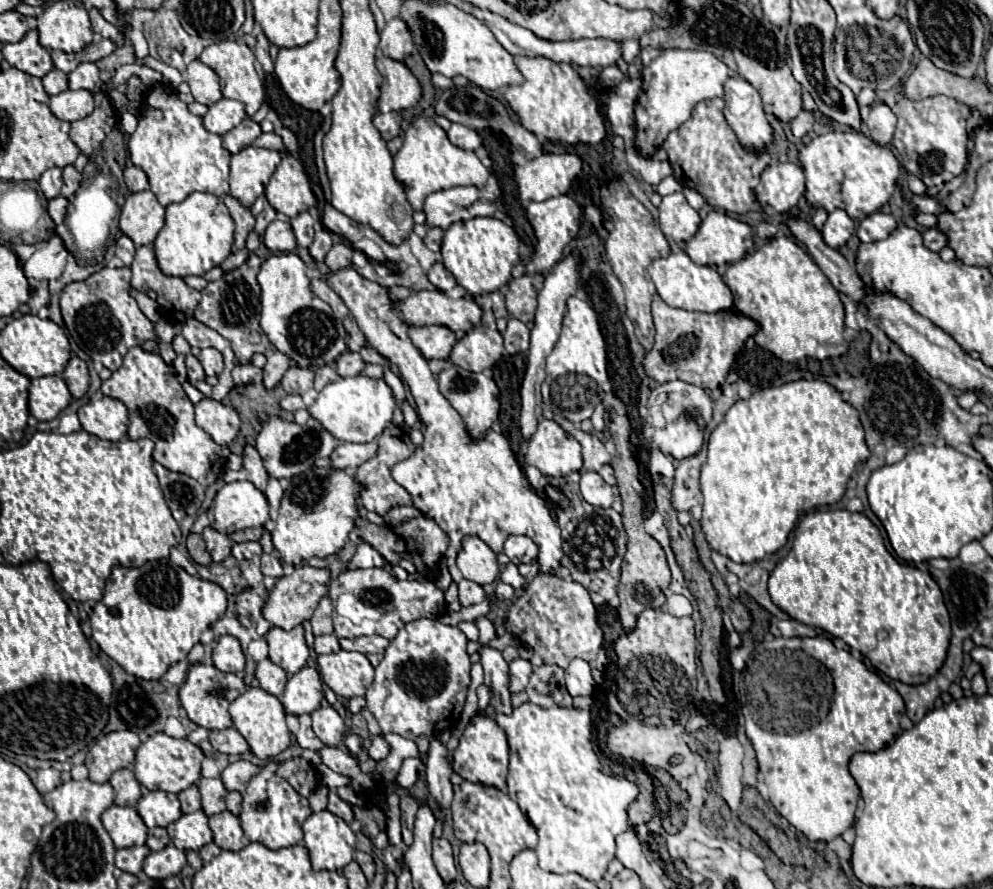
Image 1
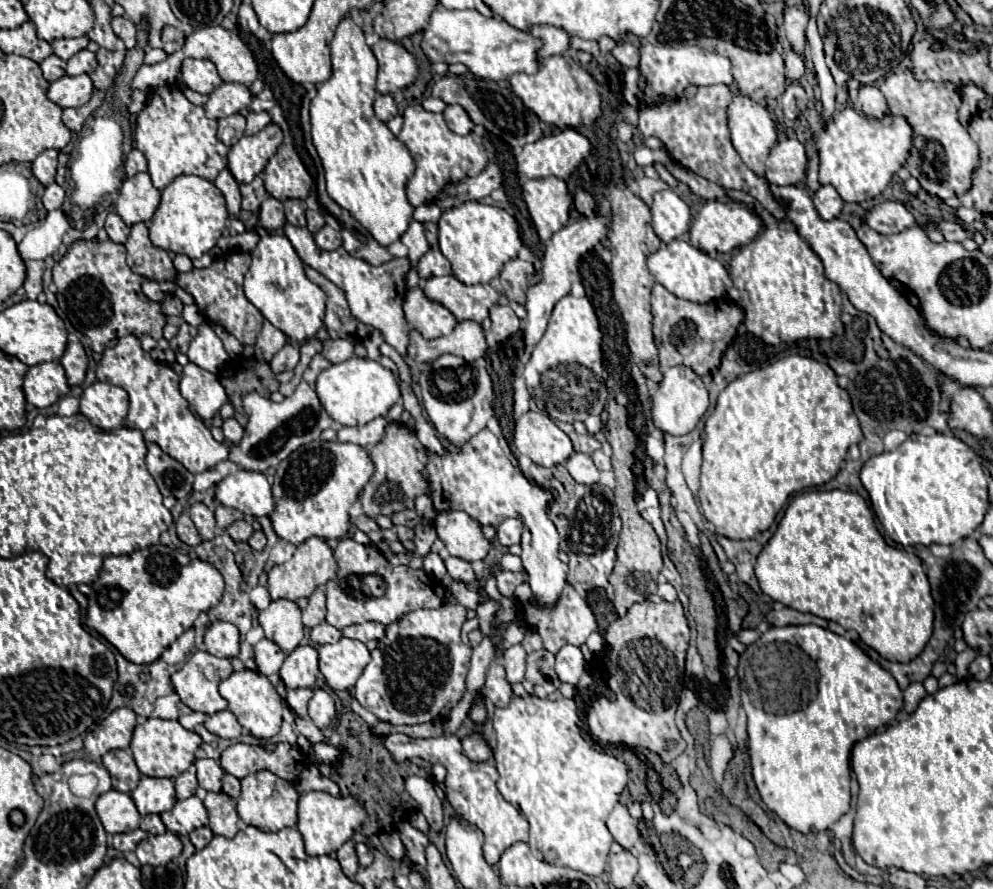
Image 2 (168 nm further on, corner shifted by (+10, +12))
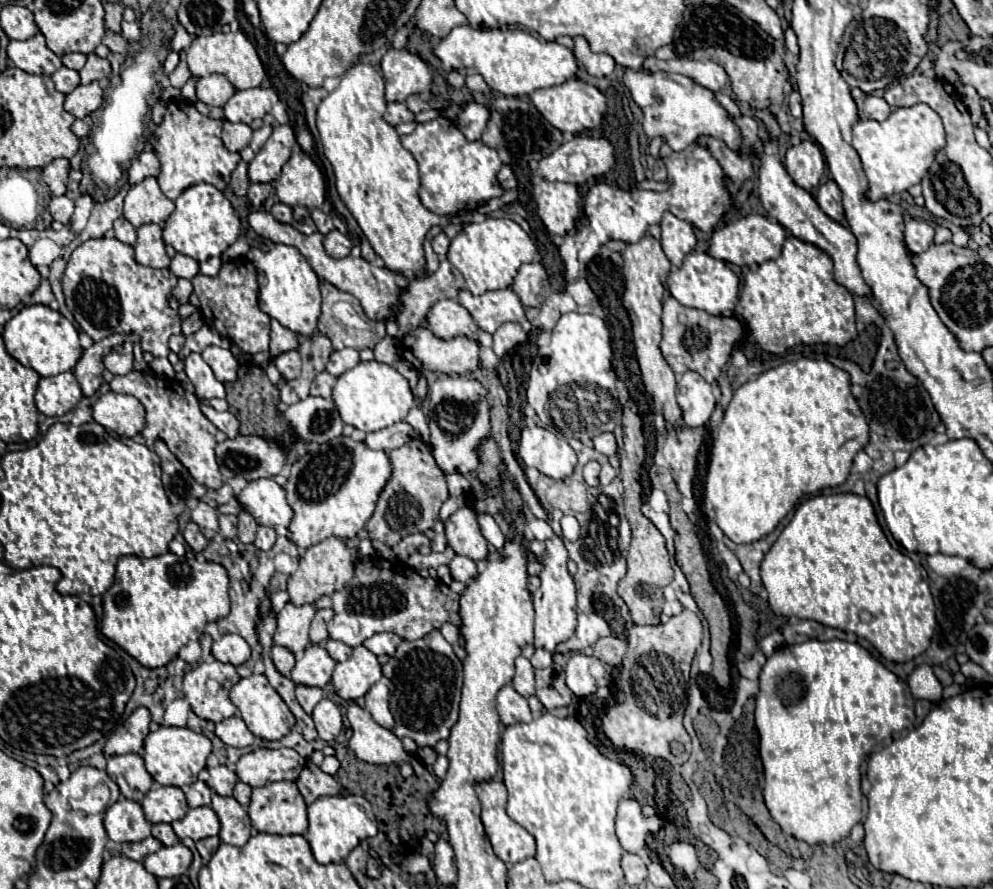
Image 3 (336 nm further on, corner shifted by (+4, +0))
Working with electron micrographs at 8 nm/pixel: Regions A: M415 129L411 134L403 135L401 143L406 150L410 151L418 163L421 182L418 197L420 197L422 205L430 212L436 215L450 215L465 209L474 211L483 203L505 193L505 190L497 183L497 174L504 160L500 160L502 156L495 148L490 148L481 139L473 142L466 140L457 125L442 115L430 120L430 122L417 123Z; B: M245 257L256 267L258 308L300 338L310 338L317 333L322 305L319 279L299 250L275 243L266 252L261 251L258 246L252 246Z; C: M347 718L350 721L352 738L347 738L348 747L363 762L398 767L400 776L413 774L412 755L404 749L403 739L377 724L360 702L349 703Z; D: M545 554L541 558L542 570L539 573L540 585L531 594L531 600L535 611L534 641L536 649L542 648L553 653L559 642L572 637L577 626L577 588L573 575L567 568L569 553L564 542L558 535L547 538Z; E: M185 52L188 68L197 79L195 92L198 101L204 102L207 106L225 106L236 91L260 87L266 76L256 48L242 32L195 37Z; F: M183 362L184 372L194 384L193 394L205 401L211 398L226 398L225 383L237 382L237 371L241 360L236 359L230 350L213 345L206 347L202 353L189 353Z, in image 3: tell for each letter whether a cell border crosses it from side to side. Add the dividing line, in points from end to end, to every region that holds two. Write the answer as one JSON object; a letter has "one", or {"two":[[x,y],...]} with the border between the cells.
{"A":"one","B":"one","C":"one","D":"one","E":{"two":[[196,78],[209,73],[221,73],[237,90]]},"F":{"two":[[201,353],[201,358],[211,369],[213,375],[224,383]]}}

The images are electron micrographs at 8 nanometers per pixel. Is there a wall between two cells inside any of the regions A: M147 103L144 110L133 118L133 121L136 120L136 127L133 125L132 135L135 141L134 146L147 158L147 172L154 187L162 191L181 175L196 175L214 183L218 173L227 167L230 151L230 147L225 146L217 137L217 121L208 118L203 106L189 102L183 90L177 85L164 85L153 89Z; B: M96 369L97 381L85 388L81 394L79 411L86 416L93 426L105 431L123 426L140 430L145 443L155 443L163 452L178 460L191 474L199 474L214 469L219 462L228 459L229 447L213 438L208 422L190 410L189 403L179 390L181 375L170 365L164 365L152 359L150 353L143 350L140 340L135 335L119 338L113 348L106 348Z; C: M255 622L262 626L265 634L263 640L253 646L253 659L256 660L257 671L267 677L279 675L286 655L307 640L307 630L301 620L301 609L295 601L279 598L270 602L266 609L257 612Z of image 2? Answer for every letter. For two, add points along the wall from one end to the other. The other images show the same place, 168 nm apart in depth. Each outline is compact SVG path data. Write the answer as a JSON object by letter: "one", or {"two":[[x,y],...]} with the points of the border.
{"A":"one","B":{"two":[[97,381],[101,380],[118,385],[127,394],[128,411],[124,419],[124,425]]},"C":{"two":[[265,637],[271,639],[287,654]]}}

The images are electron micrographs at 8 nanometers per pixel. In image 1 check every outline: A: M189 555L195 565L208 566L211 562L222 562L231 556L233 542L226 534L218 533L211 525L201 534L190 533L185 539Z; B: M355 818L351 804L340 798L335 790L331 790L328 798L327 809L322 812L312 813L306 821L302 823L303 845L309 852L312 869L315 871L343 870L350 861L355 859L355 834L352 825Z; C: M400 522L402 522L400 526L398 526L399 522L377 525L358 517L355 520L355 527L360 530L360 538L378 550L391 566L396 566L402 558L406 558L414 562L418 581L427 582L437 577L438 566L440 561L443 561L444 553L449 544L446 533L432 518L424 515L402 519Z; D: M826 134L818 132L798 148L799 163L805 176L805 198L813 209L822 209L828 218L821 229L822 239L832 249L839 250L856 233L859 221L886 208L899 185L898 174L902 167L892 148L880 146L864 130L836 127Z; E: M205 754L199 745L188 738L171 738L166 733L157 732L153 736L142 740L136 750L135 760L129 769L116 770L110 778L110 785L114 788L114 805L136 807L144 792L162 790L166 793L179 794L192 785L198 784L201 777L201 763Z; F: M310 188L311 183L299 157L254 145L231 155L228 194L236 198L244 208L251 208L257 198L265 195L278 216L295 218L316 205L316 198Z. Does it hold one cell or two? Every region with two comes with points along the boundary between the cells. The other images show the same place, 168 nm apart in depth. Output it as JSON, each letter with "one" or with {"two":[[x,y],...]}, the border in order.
{"A":{"two":[[201,534],[206,548],[212,561]]},"B":{"two":[[327,808],[339,816],[351,826]]},"C":"one","D":{"two":[[828,214],[834,209],[839,208],[857,222]]},"E":{"two":[[130,768],[136,780],[144,791]]},"F":{"two":[[282,154],[265,183],[265,194]]}}

